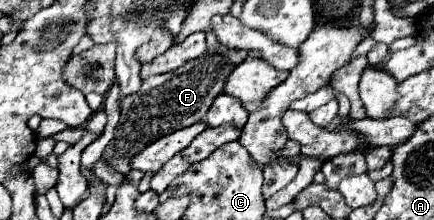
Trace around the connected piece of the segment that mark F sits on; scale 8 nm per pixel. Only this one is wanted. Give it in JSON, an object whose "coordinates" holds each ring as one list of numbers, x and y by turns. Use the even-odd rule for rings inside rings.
{"coordinates":[[221,45,215,53,203,53,201,57,185,63,183,67,179,67,177,71,171,71,169,75,163,73,163,75,153,75,153,77,145,79,141,85,141,91,135,95,127,95,121,103,121,119,115,129,115,137,105,147,105,153,103,153,107,163,115,171,127,173,129,157,143,151,149,143,153,143,155,139,159,139,171,131,185,129,193,123,203,121,213,99,223,91,227,75,247,55,255,55,255,53,227,49]]}

